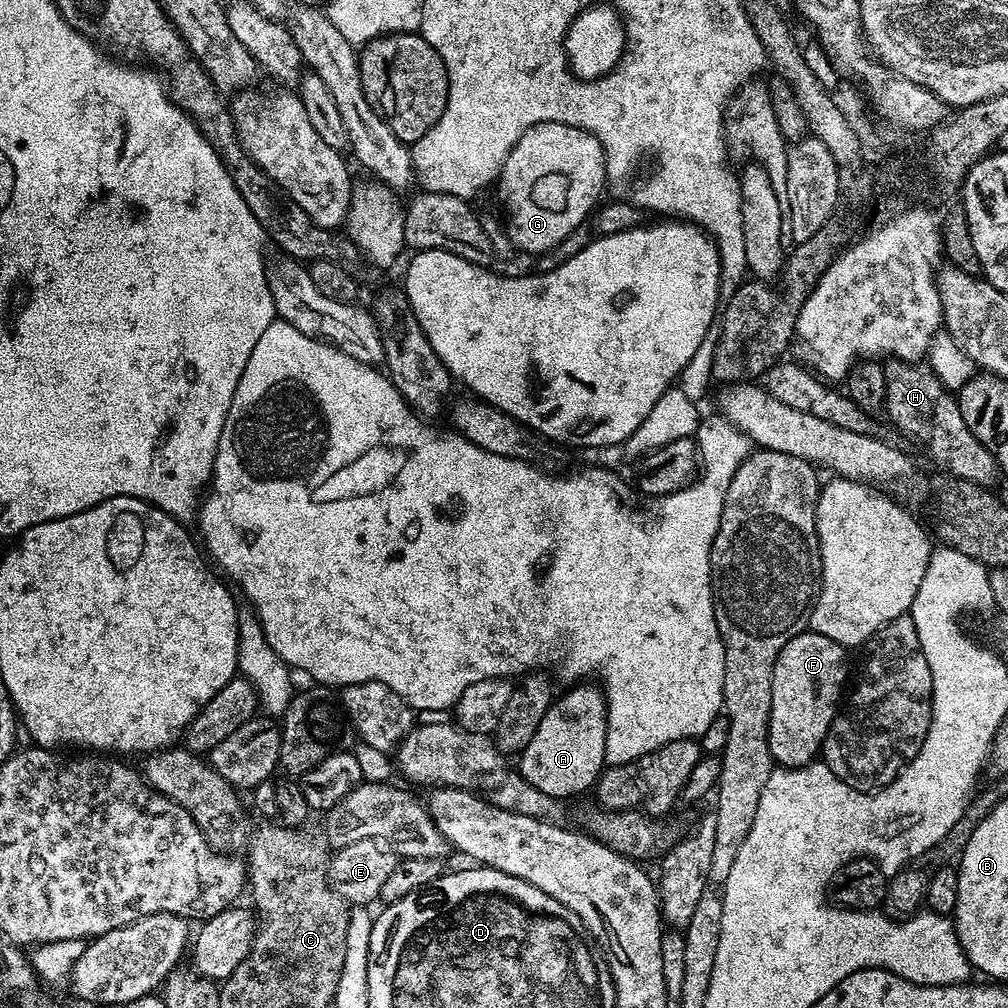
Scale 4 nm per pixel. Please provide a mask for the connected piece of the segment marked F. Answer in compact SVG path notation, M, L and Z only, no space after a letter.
M806 630L778 654L770 686L768 749L781 768L805 768L821 755L824 739L842 704L840 687L848 676L845 645L822 634Z

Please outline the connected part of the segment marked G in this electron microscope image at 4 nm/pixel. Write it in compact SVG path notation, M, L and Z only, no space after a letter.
M558 122L539 124L518 138L502 166L499 184L508 215L506 229L514 248L521 253L549 252L593 215L596 199L606 188L604 151L598 138L586 130Z

